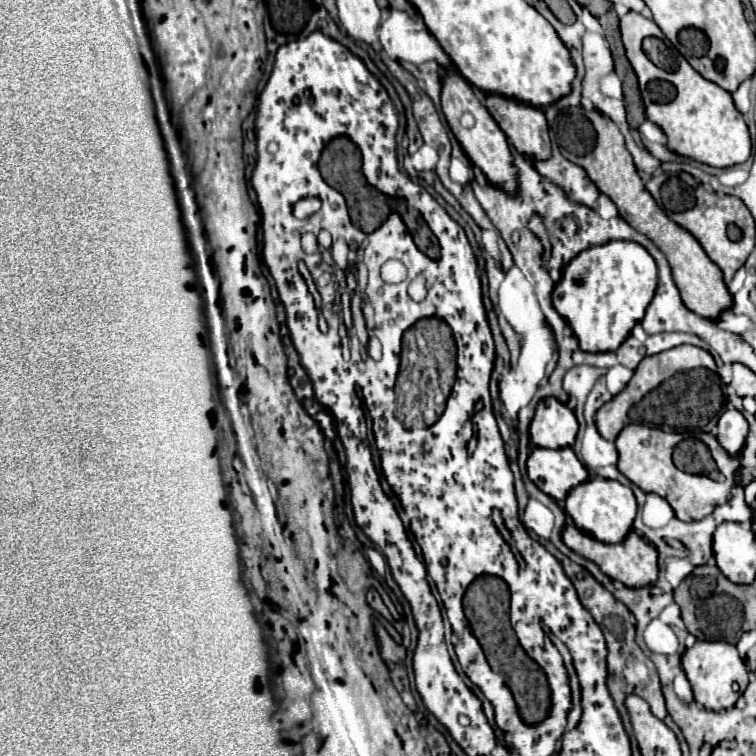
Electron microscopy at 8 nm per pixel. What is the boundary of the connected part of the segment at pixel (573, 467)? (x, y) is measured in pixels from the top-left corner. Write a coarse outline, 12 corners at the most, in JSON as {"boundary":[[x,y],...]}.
{"boundary":[[570,447],[532,449],[526,471],[554,501],[588,479]]}

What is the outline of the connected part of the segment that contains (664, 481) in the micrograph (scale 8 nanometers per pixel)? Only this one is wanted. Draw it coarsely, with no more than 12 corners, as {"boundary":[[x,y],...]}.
{"boundary":[[638,423],[616,437],[618,469],[668,499],[680,521],[724,505],[742,465],[700,430],[720,471],[714,481],[672,463],[680,433]]}

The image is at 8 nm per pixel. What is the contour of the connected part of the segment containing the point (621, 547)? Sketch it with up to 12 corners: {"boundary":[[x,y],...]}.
{"boundary":[[566,525],[562,541],[626,587],[658,579],[658,551],[636,531],[610,545]]}

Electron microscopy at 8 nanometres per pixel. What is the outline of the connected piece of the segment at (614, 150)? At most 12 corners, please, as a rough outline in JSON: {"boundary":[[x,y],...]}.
{"boundary":[[564,107],[560,153],[666,255],[684,305],[732,297],[700,243],[646,191],[604,113]]}

